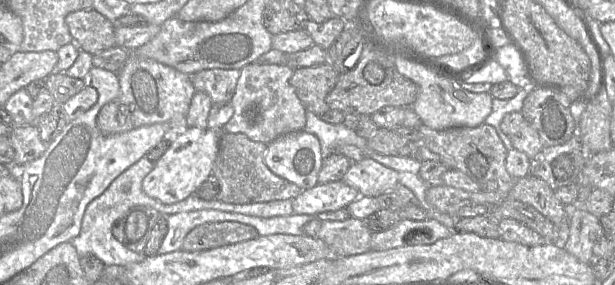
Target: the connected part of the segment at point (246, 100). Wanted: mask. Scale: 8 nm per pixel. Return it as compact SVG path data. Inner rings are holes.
M250 63L240 70L236 89L230 104L232 118L223 132L243 134L250 140L269 144L281 135L302 131L306 125L306 109L290 84L294 69L286 64Z

